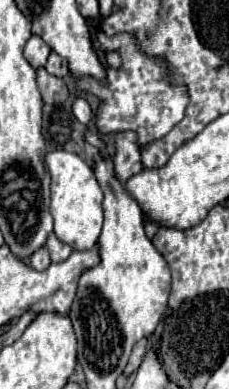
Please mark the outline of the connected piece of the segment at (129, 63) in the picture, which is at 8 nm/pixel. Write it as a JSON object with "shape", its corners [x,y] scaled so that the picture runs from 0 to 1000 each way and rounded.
{"shape":[[[450,80],[424,85],[432,116],[450,131],[511,126],[537,147],[528,177],[467,172],[467,203],[476,219],[450,224],[415,203],[354,203],[336,208],[336,224],[354,234],[406,239],[432,254],[450,254],[450,270],[424,285],[424,326],[441,342],[493,342],[493,337],[546,337],[581,332],[607,342],[607,373],[659,368],[712,347],[729,347],[790,306],[817,275],[817,234],[808,224],[747,224],[729,203],[712,198],[712,167],[686,152],[651,152],[607,136],[590,100],[572,90],[502,90],[467,95]]]}

